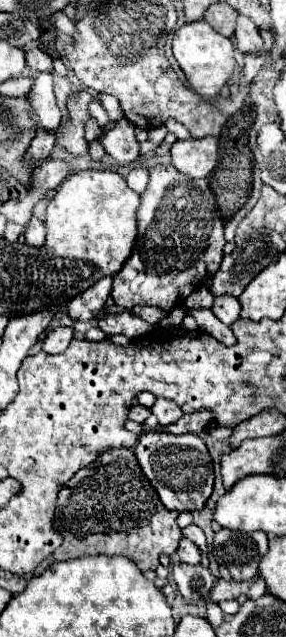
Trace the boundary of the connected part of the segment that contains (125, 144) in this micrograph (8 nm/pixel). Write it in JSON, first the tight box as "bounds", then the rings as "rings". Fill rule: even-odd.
{"bounds":[97,118,139,166],"rings":[[[121,118],[115,126],[115,130],[101,132],[97,138],[105,152],[121,166],[131,164],[139,156],[139,144],[135,140],[135,126],[129,124],[125,118]]]}

